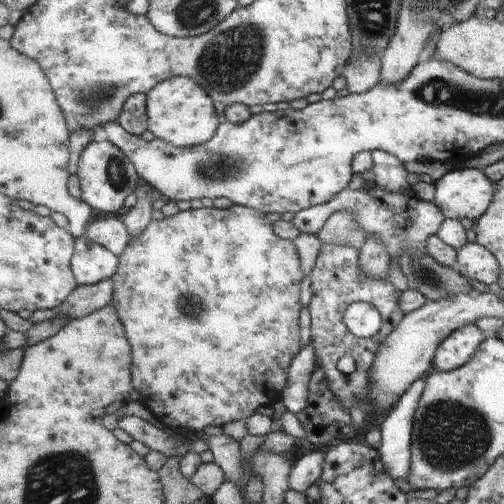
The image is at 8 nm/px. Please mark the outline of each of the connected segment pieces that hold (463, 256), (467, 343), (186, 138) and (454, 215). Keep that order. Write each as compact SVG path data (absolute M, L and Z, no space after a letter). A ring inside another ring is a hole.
M467 243L458 250L455 269L468 279L478 280L491 287L500 282L500 264L497 257L485 245Z
M474 323L458 328L437 349L433 368L439 371L454 371L465 366L487 338Z
M176 76L157 84L146 94L148 112L148 130L157 139L178 147L191 147L209 142L220 127L217 110L212 96L193 79Z
M477 169L449 171L435 185L435 204L447 219L470 218L474 222L489 210L497 190L485 172Z

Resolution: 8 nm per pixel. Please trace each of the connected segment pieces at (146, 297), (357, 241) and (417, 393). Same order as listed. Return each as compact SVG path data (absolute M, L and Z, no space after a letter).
M232 204L226 209L206 208L178 211L170 217L152 219L140 237L129 244L120 256L120 267L114 278L114 302L121 322L124 324L132 345L132 383L139 401L161 421L165 428L179 431L201 431L207 426L225 426L233 420L244 421L257 411L270 411L276 401L281 400L289 378L289 369L301 346L301 282L305 272L297 246L291 240L281 238L274 229L274 223L267 220L265 213L245 205Z
M335 213L327 219L325 226L318 232L323 244L352 245L356 249L363 248L368 236L355 220L354 213Z
M426 377L413 383L381 424L382 445L379 452L386 471L397 485L401 481L408 482L415 413L425 389Z

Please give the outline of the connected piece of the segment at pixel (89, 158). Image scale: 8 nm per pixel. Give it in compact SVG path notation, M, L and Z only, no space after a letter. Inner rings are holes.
M109 140L91 141L82 151L77 175L82 188L82 200L101 212L118 212L123 209L127 196L138 189L140 173L136 164L116 144Z

